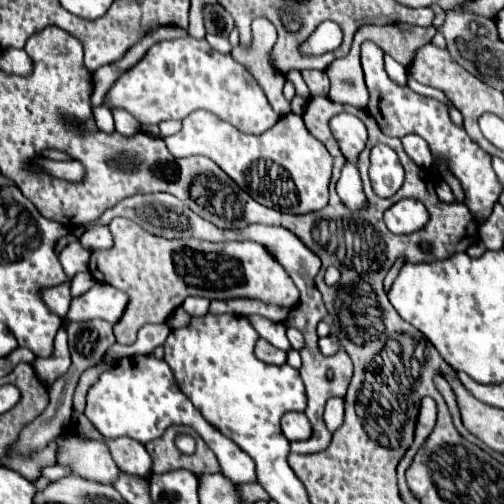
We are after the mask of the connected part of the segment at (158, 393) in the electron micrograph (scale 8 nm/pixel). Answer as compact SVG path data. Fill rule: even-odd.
M135 354L123 358L115 370L101 374L97 384L87 394L87 408L85 416L93 422L93 426L103 434L103 438L133 438L141 444L159 438L167 426L171 424L187 424L199 432L199 436L207 442L213 454L219 460L221 474L225 474L235 484L249 484L257 482L255 464L253 460L227 436L215 430L203 414L189 402L189 398L179 390L171 368L157 360L153 354Z

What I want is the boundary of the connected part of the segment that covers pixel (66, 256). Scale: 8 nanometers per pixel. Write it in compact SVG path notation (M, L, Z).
M73 240L71 244L67 244L67 248L63 248L63 252L59 254L61 266L65 268L67 276L73 278L77 272L87 270L89 264L89 250L85 250L77 240Z

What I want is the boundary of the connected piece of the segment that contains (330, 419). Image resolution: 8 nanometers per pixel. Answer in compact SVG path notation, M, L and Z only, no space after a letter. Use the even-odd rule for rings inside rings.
M331 398L325 406L325 424L331 432L335 432L343 422L343 398Z

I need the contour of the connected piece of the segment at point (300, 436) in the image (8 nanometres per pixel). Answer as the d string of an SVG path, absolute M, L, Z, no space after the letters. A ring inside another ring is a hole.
M287 412L281 418L281 430L287 440L307 440L311 436L309 420L303 412Z

